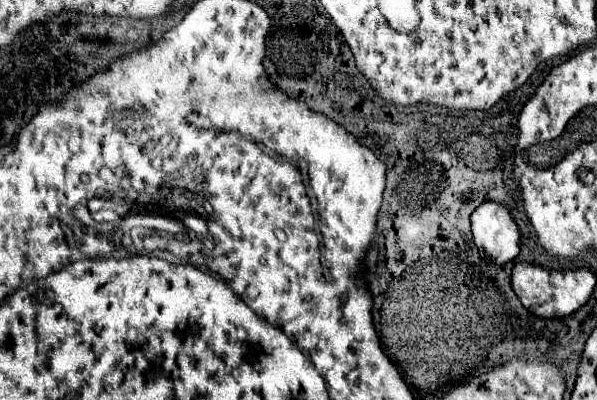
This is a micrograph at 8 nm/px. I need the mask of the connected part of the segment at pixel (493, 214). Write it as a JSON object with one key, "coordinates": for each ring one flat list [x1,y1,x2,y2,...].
{"coordinates":[[485,201,471,213,471,235,473,245,495,265,505,265,519,255,519,229,511,213,495,201]]}

